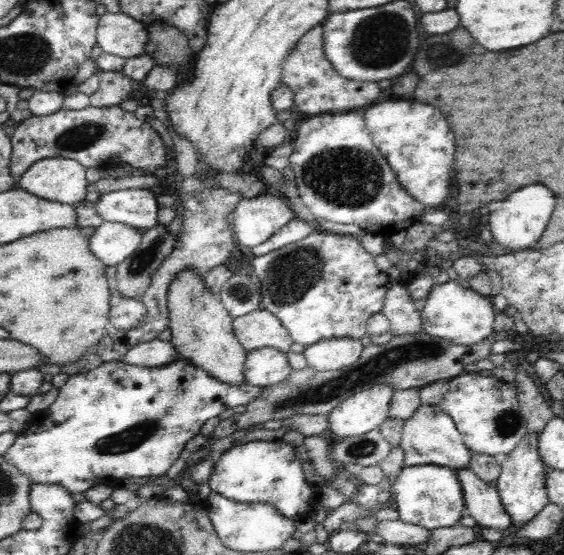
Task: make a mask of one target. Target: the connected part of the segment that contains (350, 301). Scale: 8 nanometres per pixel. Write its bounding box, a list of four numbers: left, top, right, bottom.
[250,229,391,347]

